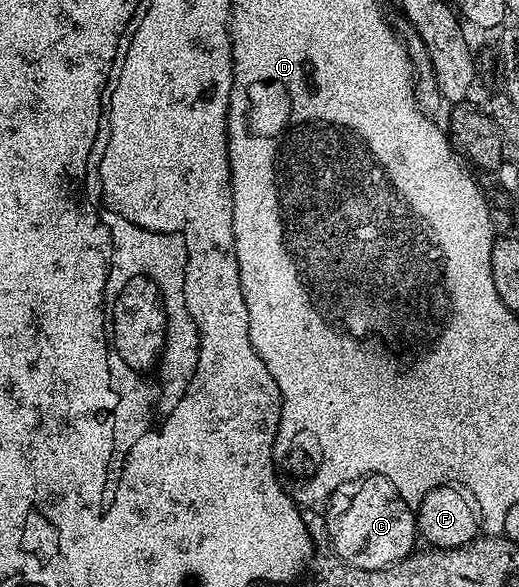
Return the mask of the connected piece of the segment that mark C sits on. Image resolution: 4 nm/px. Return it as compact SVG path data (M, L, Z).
M369 474L350 481L323 501L327 513L351 512L350 516L336 516L327 522L330 542L338 546L342 553L341 561L345 565L354 566L358 570L386 570L409 558L415 549L414 538L416 540L419 537L415 515L421 502L407 500L392 480L379 474Z

